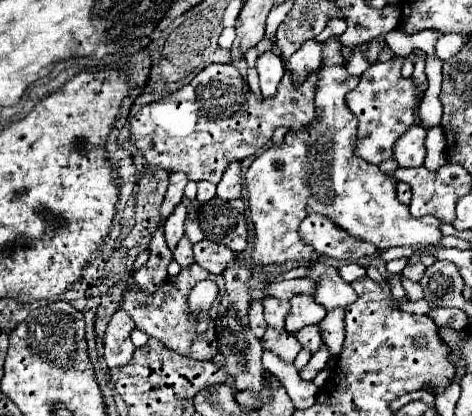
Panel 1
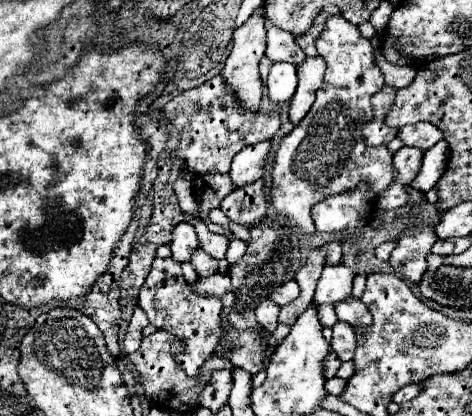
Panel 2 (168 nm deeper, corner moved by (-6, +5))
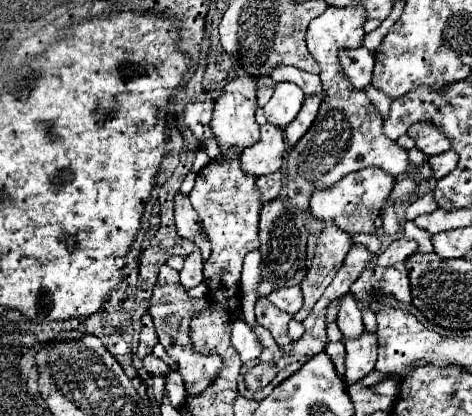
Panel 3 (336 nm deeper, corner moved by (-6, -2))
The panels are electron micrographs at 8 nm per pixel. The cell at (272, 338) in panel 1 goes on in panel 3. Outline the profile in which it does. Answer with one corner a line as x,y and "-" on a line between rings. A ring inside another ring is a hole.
324,223
322,235
318,237
316,255
312,259
312,267
308,269
308,275
302,281
302,293
304,293
304,305
294,315
296,321
304,321
314,303
320,299
324,289
332,283
334,275
338,273
340,265
344,263
344,257
348,255
352,247
352,237
346,231
340,231
334,223

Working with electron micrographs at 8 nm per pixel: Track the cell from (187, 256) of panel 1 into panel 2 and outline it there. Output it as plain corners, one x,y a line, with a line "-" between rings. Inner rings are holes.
198,248
196,254
192,254
190,264
192,264
192,268
196,270
198,276
210,276
210,274
214,274
218,270
218,262
200,248

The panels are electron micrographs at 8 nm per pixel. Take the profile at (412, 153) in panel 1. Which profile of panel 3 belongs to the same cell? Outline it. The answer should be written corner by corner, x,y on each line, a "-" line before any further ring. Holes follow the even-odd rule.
414,123
408,129
408,135
416,141
416,147
420,151
424,151
424,155
428,155
428,157
444,153
452,147
452,143
446,139
446,135
434,123

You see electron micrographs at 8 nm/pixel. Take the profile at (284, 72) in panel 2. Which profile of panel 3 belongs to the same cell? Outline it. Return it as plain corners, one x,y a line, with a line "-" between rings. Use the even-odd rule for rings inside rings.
278,83
272,99
264,105
264,115
268,123
286,127
296,119
300,107
304,105
304,93
294,83

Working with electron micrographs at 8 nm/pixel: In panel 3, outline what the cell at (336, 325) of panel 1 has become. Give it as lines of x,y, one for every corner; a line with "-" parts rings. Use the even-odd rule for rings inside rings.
338,341
338,343
328,343
326,347
326,355
332,359
334,363
334,369
340,377
344,377
344,357
346,357
346,349
344,349
344,343

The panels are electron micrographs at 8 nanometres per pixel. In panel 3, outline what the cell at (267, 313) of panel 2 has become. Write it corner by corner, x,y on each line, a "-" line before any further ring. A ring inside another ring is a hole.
260,297
260,299
256,301
256,321
274,335
276,343
282,347
284,353
290,353
290,351
292,351
292,343
294,343
294,341
288,337
288,321
290,321
290,319
292,319
292,317
290,317
288,313
280,311
280,309
278,309
276,305
272,305
266,297

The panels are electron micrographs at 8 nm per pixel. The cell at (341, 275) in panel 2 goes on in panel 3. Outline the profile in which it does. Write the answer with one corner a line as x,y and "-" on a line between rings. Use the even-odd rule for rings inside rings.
348,293
348,295
342,297
340,313
338,313
338,327
340,327
344,339
356,339
364,331
362,313
360,313
358,303
352,297
352,293

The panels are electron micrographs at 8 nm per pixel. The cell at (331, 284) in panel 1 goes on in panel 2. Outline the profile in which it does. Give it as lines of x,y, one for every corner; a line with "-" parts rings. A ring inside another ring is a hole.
348,296
348,300
342,300
340,304
334,304
338,320
350,322
352,326
366,326
372,322
368,308
354,296

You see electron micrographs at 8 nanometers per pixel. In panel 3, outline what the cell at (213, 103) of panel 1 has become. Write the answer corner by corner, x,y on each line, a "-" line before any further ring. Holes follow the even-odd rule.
204,101
204,103
190,103
186,107
186,113
184,113
184,123
194,131
194,137
200,141
200,143
208,143
208,149
206,153
210,155
210,159
218,159
220,155
220,147
212,135
212,129
210,129
210,119
212,119
212,109
214,109
214,103
212,101

